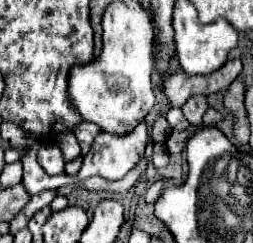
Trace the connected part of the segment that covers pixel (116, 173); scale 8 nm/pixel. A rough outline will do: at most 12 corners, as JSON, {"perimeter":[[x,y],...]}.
{"perimeter":[[145,121],[125,137],[101,131],[77,177],[123,179],[143,157]]}

